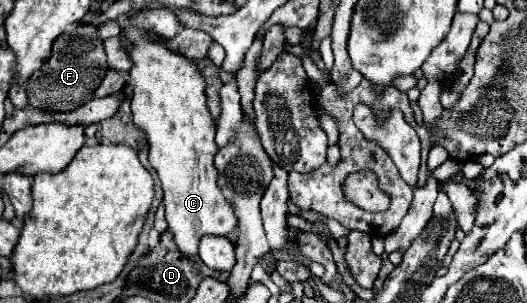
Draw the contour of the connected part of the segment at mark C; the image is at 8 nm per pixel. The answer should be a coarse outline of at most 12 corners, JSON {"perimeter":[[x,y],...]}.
{"perimeter":[[127,27],[147,133],[177,249],[229,235],[215,125],[197,63]]}

